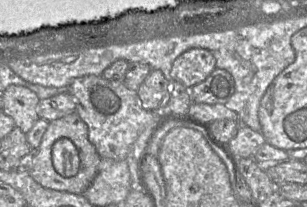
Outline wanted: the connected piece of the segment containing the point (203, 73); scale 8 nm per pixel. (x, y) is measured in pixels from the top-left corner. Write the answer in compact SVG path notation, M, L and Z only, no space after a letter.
M192 48L178 56L171 67L171 78L187 89L203 82L216 68L212 53L202 48Z

